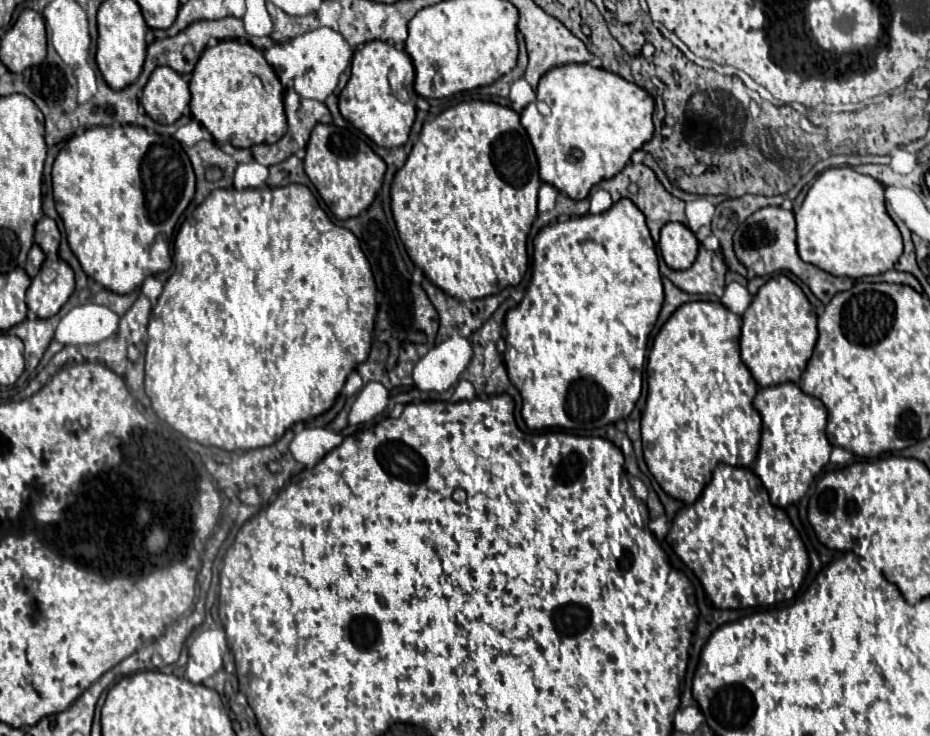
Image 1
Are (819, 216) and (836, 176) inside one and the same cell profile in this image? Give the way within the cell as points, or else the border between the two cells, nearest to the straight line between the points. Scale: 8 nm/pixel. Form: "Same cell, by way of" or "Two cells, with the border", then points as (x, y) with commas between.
Same cell, by way of (829, 196)

